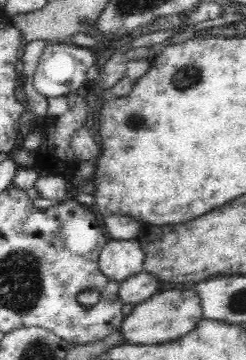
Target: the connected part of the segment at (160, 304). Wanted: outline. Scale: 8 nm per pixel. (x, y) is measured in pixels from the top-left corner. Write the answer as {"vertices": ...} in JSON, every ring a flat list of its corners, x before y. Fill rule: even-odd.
{"vertices":[[166,289,153,294,147,301,137,303,127,310,120,324,120,335,126,343,140,342,146,344,162,344,168,340,176,340,188,334,203,318,200,310,200,297,190,289]]}

